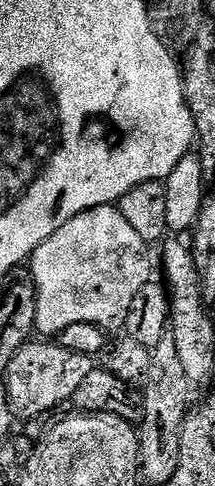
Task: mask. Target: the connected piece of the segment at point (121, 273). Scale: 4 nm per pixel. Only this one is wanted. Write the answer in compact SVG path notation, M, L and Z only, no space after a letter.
M118 205L98 206L97 208L89 208L85 212L81 212L77 216L73 216L73 220L69 220L65 224L61 224L61 228L57 228L57 232L48 242L42 242L38 248L32 252L29 259L29 269L35 287L37 288L37 312L35 313L35 329L43 336L57 336L65 328L69 328L69 324L93 324L100 326L105 332L115 332L118 328L126 327L127 317L129 316L129 307L132 306L137 292L141 292L141 288L145 288L147 282L152 281L151 262L147 259L147 250L149 244L145 240L141 240L141 236L137 236L137 231L129 224L129 220L125 220L125 216L121 216Z

